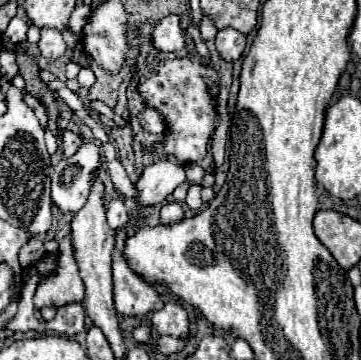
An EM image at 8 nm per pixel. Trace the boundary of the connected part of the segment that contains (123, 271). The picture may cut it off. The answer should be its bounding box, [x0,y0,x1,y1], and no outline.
[112,226,160,316]

